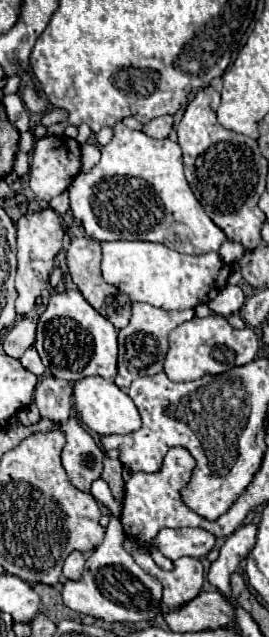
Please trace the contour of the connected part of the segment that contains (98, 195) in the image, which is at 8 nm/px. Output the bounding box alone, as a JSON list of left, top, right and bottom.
[68,122,226,254]

